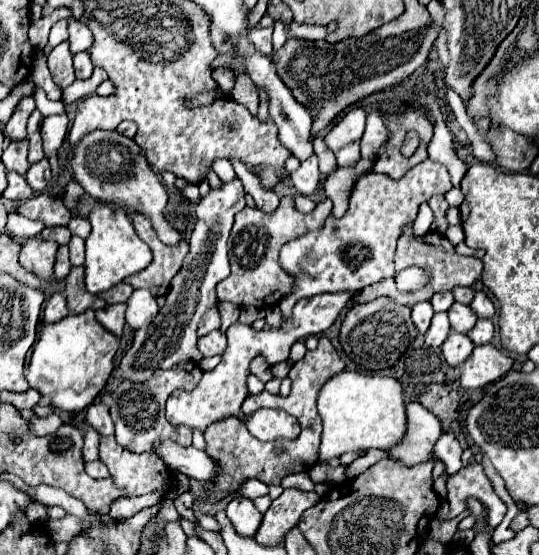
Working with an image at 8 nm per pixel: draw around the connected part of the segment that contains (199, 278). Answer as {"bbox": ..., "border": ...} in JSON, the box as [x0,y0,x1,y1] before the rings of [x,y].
{"bbox":[120,180,244,384],"border":[[[240,180],[222,184],[220,190],[212,190],[208,196],[200,198],[196,206],[196,226],[190,236],[190,252],[184,260],[184,266],[174,276],[166,294],[166,304],[160,308],[156,320],[148,328],[136,330],[132,346],[120,362],[120,378],[130,380],[132,384],[140,384],[144,380],[150,380],[156,370],[168,370],[182,362],[200,364],[204,360],[196,346],[198,324],[204,312],[218,304],[214,292],[216,282],[224,280],[230,274],[228,236],[236,212],[240,212],[244,206],[244,188]]]}

